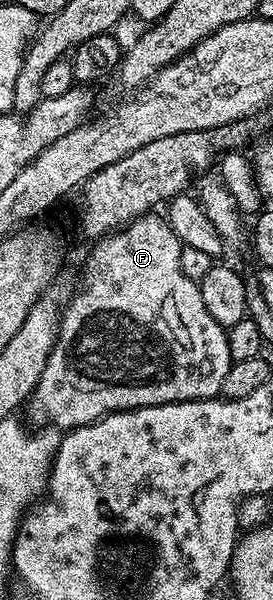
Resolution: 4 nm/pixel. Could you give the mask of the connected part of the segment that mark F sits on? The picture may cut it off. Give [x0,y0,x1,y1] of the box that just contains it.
[32,214,232,430]

